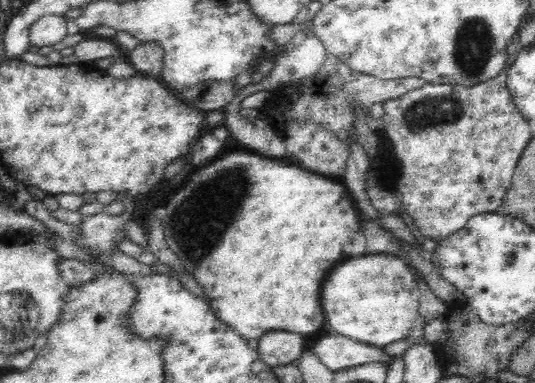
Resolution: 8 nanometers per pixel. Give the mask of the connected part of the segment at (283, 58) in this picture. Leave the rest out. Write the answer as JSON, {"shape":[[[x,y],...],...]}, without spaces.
{"shape":[[[308,35],[296,49],[289,52],[282,49],[277,52],[272,57],[273,72],[268,73],[257,86],[240,89],[238,96],[242,100],[257,91],[274,90],[281,85],[289,85],[304,77],[316,75],[326,59],[326,53],[324,44],[315,35]]]}

